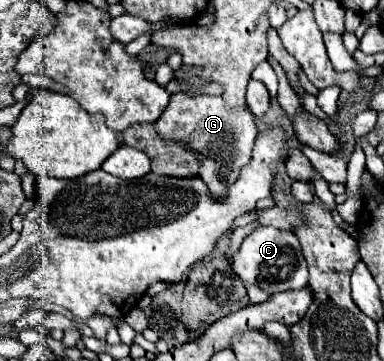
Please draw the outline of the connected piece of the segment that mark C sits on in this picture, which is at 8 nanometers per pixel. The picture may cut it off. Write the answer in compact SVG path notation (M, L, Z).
M260 226L244 238L232 256L232 272L246 284L256 284L268 294L284 290L302 290L308 286L308 266L300 250L300 242L292 232L274 226Z

